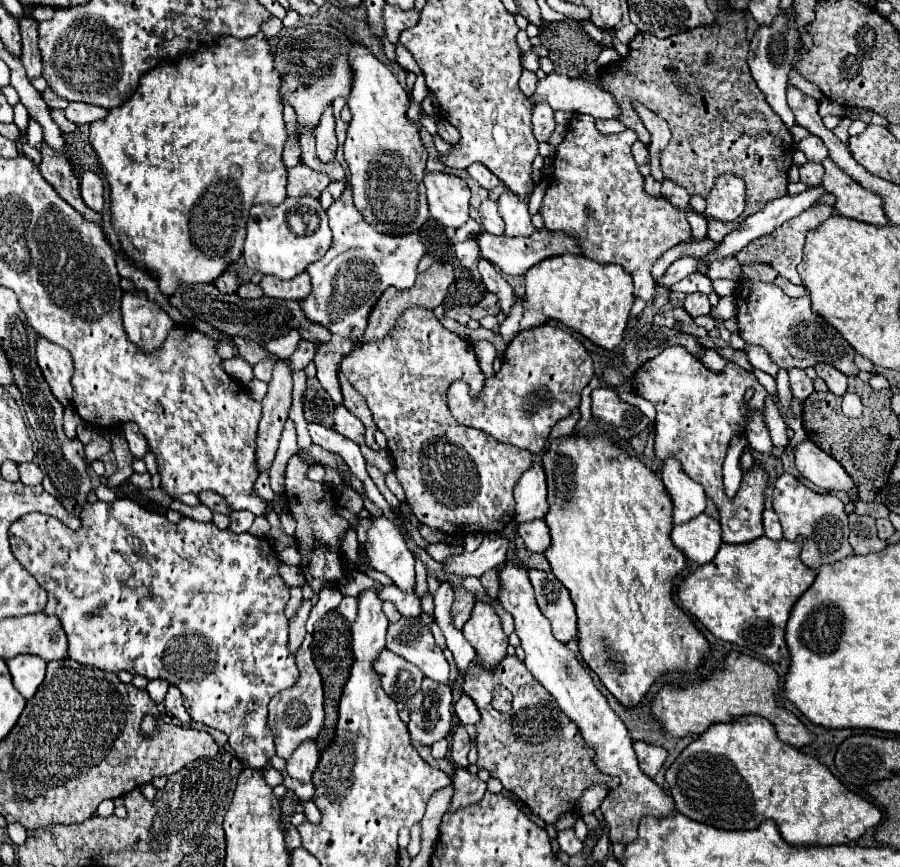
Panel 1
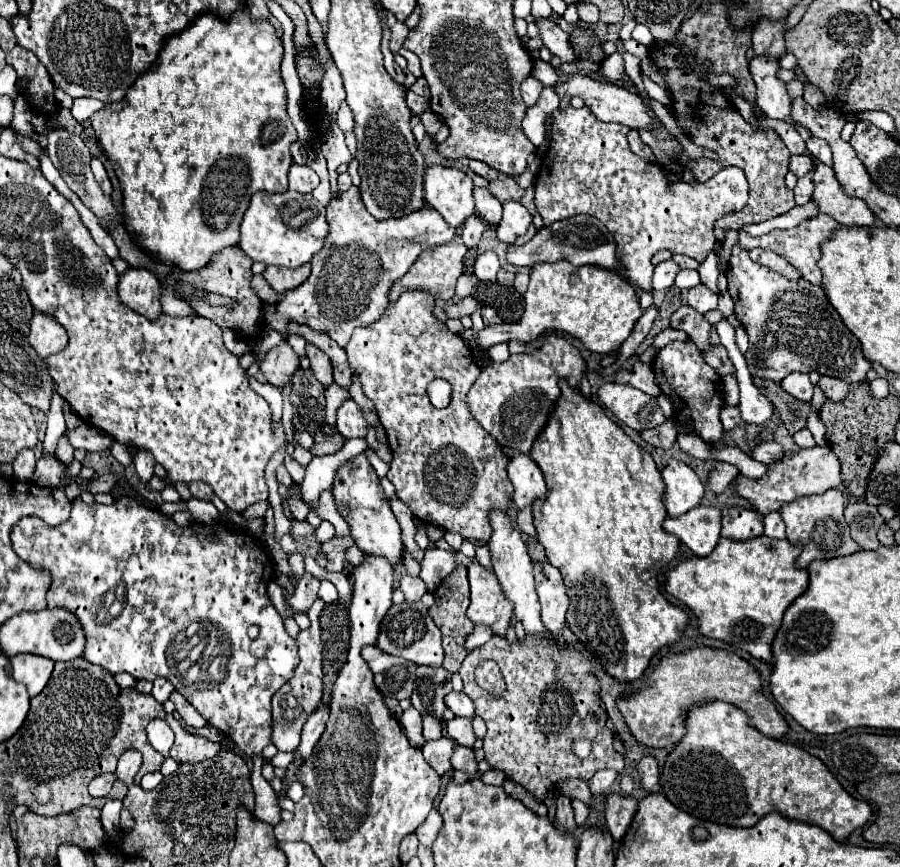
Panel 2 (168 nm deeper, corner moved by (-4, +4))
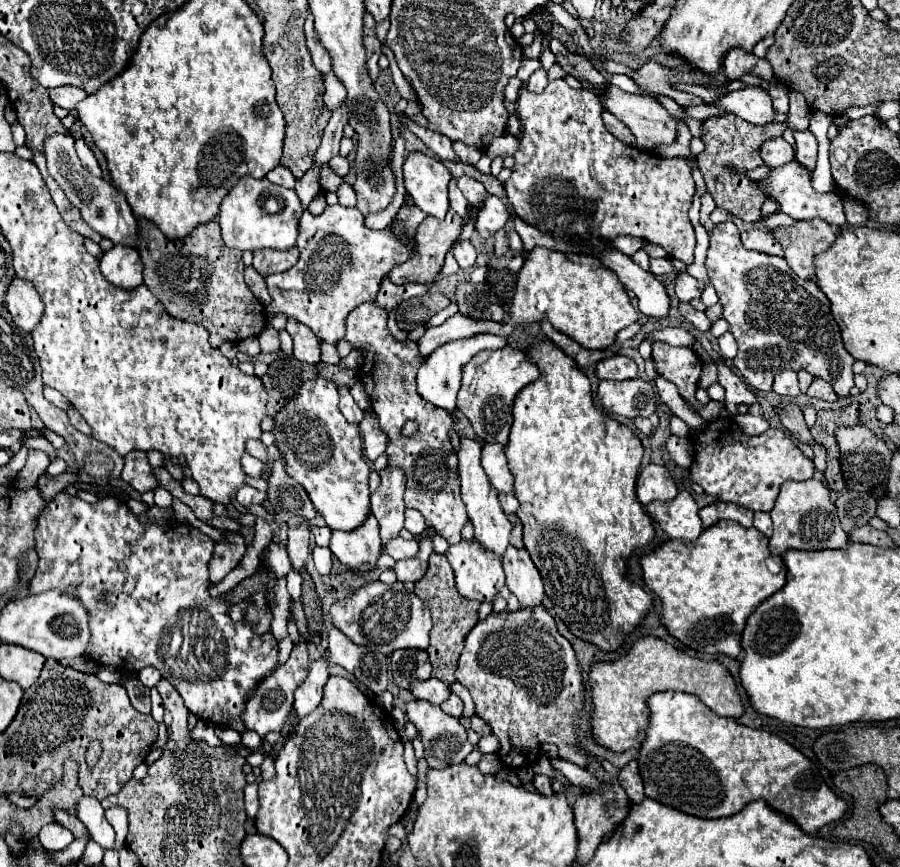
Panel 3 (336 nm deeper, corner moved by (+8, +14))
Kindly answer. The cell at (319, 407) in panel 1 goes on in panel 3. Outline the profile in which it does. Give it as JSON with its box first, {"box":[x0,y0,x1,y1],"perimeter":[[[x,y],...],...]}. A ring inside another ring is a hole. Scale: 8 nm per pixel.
{"box":[262,357,318,417],"perimeter":[[[296,357],[270,363],[268,373],[262,377],[262,385],[268,393],[266,413],[274,417],[276,411],[280,411],[280,407],[286,405],[296,395],[296,389],[300,389],[304,381],[316,375],[318,371],[314,365],[298,361]]]}

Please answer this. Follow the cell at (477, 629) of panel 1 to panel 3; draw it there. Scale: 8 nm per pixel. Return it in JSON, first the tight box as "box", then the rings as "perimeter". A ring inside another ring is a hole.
{"box":[446,539,504,601],"perimeter":[[[462,539],[460,543],[450,545],[446,551],[446,557],[454,569],[454,575],[456,575],[456,589],[466,599],[494,601],[500,587],[504,587],[504,571],[502,571],[500,557],[496,553],[490,553],[488,549],[484,549],[476,539],[472,539],[472,541]]]}

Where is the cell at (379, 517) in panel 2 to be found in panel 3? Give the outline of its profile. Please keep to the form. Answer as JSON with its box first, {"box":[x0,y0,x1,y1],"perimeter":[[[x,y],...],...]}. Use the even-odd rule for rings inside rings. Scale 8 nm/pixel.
{"box":[272,377,370,531],"perimeter":[[[316,377],[306,381],[276,415],[272,427],[274,443],[284,455],[286,473],[304,487],[316,511],[330,529],[352,531],[368,517],[370,467],[362,455],[358,425],[348,423],[338,409],[338,387],[334,381]]]}

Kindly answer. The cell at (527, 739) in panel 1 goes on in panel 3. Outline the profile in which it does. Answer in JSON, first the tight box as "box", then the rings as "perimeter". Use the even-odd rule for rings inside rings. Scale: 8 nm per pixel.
{"box":[458,607,588,767],"perimeter":[[[542,607],[518,609],[502,613],[490,613],[486,619],[468,633],[464,643],[464,653],[460,655],[458,681],[470,691],[476,705],[476,715],[482,717],[490,727],[492,735],[500,741],[500,759],[508,767],[522,767],[540,753],[542,743],[558,745],[558,757],[572,761],[580,767],[588,765],[586,755],[576,747],[576,721],[584,711],[584,683],[582,673],[574,655],[572,645],[558,633],[554,617]]]}

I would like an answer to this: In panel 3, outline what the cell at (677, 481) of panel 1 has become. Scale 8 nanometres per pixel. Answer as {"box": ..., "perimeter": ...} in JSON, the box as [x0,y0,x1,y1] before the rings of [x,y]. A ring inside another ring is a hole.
{"box":[636,465,678,505],"perimeter":[[[646,465],[636,481],[636,497],[642,505],[656,499],[672,501],[678,495],[676,483],[664,465]]]}

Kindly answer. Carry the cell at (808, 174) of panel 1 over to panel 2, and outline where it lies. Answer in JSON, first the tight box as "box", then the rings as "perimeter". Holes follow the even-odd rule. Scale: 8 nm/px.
{"box":[790,155,812,177],"perimeter":[[[792,155],[790,157],[790,171],[798,177],[804,177],[808,171],[812,171],[812,159],[808,155]]]}

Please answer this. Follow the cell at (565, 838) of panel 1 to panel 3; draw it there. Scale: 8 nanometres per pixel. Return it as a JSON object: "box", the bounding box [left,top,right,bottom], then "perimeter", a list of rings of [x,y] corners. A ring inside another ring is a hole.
{"box":[532,775,554,795],"perimeter":[[[534,775],[532,785],[534,785],[536,791],[542,793],[542,795],[552,795],[552,793],[554,793],[552,787],[550,787],[550,777],[548,777],[548,775]]]}

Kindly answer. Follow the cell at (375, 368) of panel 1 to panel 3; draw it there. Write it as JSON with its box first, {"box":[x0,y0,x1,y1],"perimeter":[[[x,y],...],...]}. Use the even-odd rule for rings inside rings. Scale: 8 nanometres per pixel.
{"box":[346,305,468,545],"perimeter":[[[358,305],[348,317],[346,339],[352,347],[364,349],[364,365],[360,369],[360,379],[372,401],[372,409],[380,421],[382,431],[390,437],[386,455],[390,457],[390,467],[404,469],[408,477],[404,503],[416,509],[426,519],[426,527],[448,539],[450,545],[460,543],[460,531],[468,521],[464,503],[460,499],[460,477],[456,477],[456,451],[450,445],[448,431],[454,427],[456,419],[446,409],[436,409],[428,405],[416,393],[416,369],[424,363],[414,341],[396,341],[388,327],[388,313],[378,305]],[[406,421],[416,421],[418,431],[414,437],[402,437],[400,429]]]}

